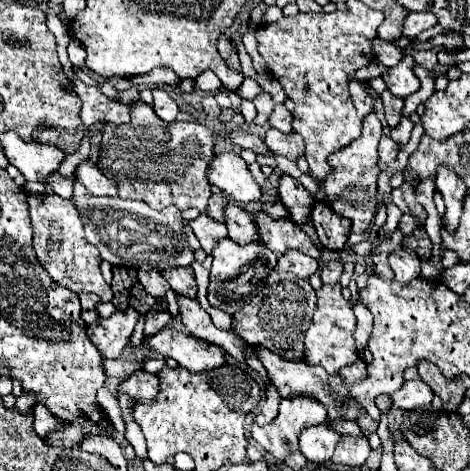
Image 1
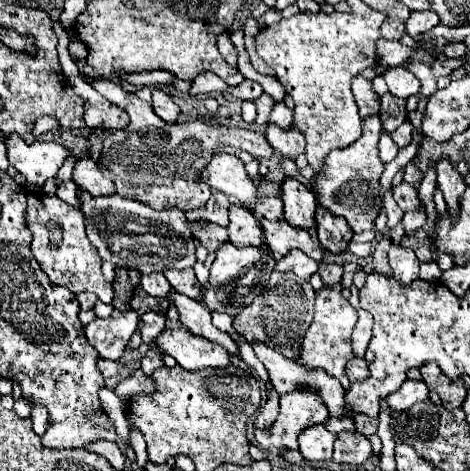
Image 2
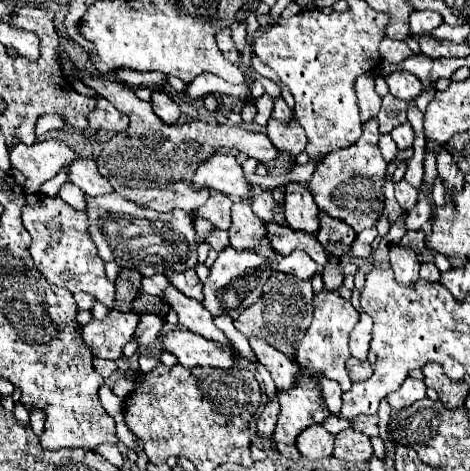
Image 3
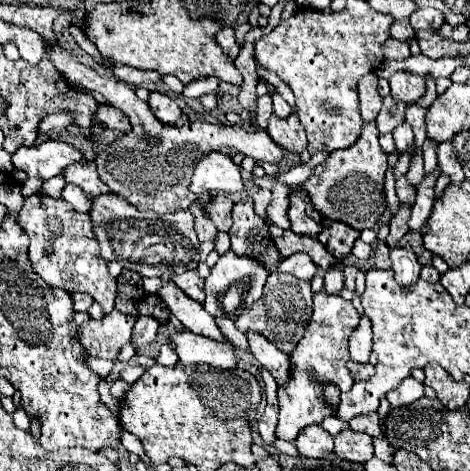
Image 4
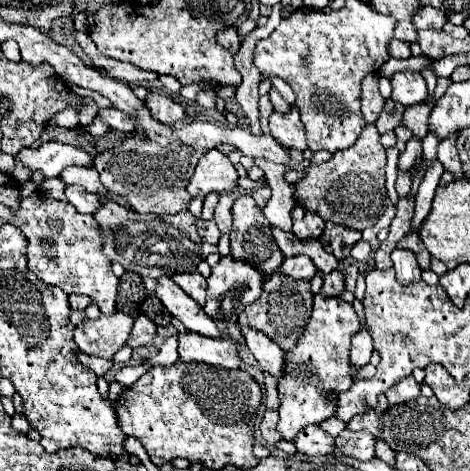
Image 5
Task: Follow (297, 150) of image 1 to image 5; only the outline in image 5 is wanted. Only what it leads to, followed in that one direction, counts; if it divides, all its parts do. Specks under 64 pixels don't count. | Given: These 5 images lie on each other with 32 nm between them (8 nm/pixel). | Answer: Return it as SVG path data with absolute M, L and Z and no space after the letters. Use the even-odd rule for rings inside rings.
M290 106L290 110L284 114L272 112L270 134L290 150L306 150L306 132L296 106Z

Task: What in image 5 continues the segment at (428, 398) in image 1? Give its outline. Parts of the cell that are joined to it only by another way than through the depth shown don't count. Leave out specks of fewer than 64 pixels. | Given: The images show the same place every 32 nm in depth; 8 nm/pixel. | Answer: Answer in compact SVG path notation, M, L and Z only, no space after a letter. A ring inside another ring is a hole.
M406 376L404 380L398 380L386 392L386 398L388 398L390 404L400 404L400 402L406 402L406 400L412 400L412 398L418 398L418 396L420 396L420 384L412 376Z

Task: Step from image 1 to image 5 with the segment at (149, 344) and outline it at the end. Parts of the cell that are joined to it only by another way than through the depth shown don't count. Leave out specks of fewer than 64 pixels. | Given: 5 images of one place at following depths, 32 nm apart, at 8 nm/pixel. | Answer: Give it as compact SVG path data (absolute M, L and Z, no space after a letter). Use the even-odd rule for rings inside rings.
M180 334L178 354L184 362L204 362L212 366L238 370L242 360L236 342L227 338L206 338L200 334Z

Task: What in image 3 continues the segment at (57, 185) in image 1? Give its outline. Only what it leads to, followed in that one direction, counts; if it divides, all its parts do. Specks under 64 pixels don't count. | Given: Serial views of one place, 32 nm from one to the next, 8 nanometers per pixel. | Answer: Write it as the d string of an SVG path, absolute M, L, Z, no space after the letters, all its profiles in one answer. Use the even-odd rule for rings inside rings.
M66 182L66 184L62 186L60 198L62 198L64 202L72 204L72 208L76 208L76 210L84 210L84 208L86 208L86 196L84 196L84 192L82 192L80 188L76 188L74 184L70 184L70 182Z

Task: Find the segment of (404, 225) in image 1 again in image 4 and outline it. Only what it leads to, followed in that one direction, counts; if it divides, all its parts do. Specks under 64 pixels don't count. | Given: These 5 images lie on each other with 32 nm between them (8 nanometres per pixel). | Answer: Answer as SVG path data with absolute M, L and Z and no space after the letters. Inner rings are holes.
M436 166L436 170L432 174L426 174L422 184L416 188L416 202L412 206L412 216L410 216L410 230L422 230L430 212L432 212L432 204L434 204L434 186L436 180L440 176L440 168Z

